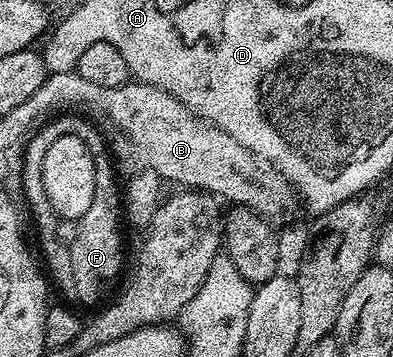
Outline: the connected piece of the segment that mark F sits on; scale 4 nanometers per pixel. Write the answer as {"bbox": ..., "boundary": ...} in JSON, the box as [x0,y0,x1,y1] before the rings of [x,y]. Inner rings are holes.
{"bbox":[68,119,123,305],"boundary":[[[86,119],[85,129],[73,129],[73,135],[75,139],[83,139],[83,143],[87,143],[95,163],[95,199],[91,199],[91,207],[87,207],[87,212],[72,226],[73,241],[68,242],[71,271],[77,284],[76,300],[93,305],[100,297],[108,298],[114,292],[113,284],[121,273],[123,189],[115,172],[106,134],[101,134],[97,125]]]}

